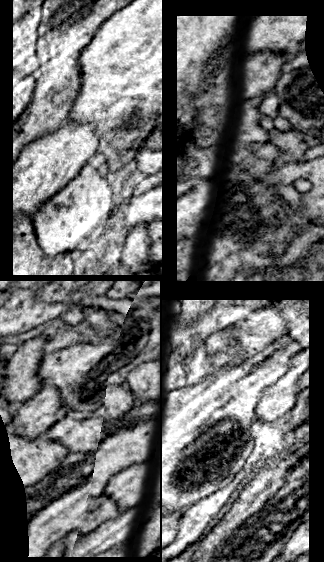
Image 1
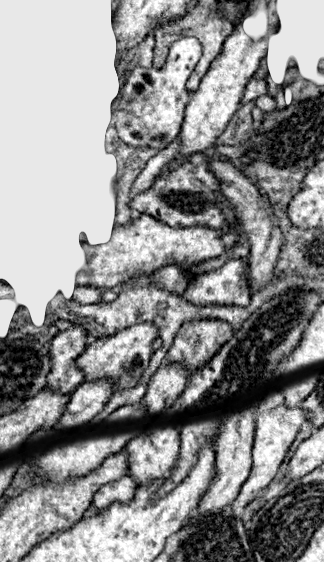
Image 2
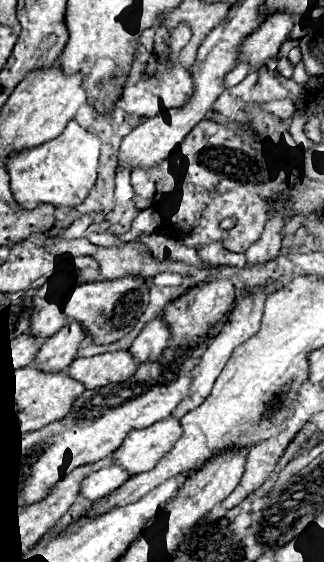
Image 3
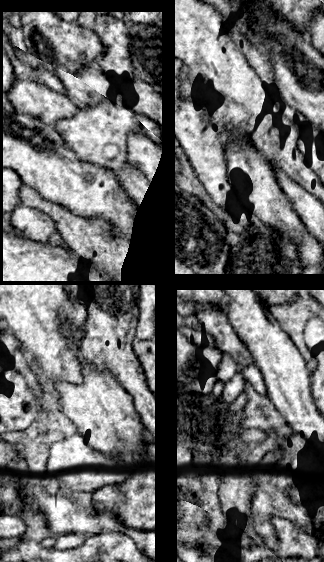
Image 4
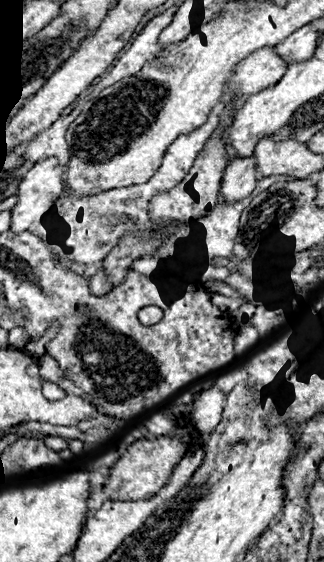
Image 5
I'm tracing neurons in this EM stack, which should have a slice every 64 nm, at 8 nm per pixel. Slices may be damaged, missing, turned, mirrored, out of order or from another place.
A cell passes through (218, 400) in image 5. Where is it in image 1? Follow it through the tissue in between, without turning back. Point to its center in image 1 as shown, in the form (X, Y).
(151, 160)

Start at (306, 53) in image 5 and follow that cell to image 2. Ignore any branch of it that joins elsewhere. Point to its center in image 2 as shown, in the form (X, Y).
(120, 491)

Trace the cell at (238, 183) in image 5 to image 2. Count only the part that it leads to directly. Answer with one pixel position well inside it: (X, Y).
(165, 386)

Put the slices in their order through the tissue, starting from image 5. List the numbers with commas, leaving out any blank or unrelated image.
5, 1, 3, 4, 2

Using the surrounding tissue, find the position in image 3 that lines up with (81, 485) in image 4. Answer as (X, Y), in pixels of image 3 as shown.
(66, 198)

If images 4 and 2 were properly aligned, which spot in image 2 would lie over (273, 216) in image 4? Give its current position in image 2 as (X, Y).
(204, 520)

